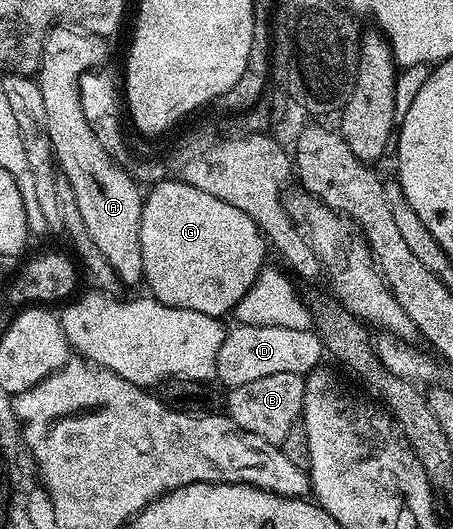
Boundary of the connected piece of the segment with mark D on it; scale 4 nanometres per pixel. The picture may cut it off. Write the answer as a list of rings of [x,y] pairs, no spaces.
[[[239,324],[228,331],[221,350],[217,350],[217,370],[215,380],[224,389],[245,386],[256,378],[269,378],[269,374],[297,374],[306,377],[308,372],[320,367],[319,360],[325,356],[323,340],[311,328],[288,330],[286,326],[249,326]]]

